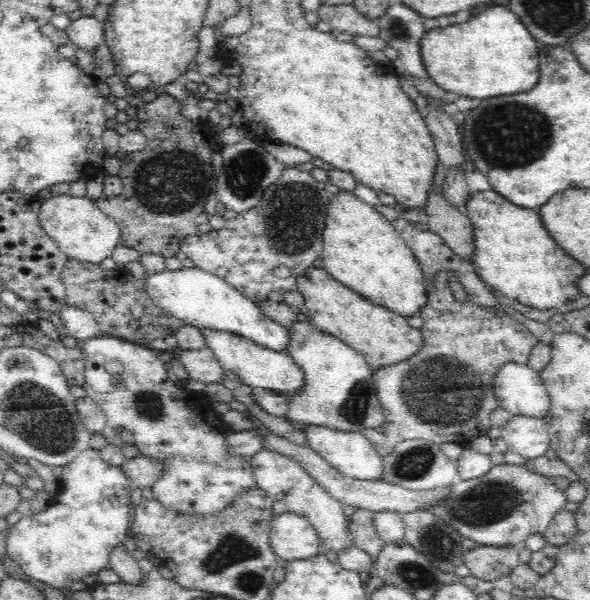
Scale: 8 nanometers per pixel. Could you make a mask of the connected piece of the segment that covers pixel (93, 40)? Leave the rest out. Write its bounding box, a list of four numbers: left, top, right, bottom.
[65,16,104,53]

